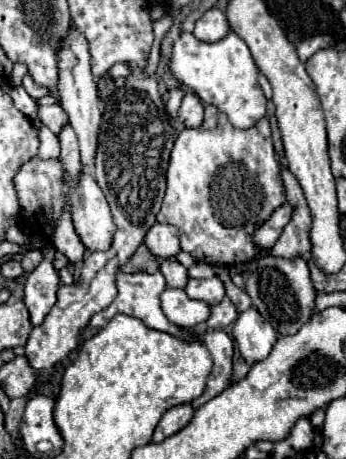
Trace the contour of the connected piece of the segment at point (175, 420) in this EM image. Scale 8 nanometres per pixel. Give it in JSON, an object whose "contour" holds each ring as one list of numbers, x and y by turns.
{"contour":[[189,403,171,407,171,409,161,417,161,421,159,421,159,425,157,425,151,441,155,441,155,443,157,443,157,441,163,441,165,437,181,431,181,429,193,419,193,415,195,415,195,409,193,409]]}

